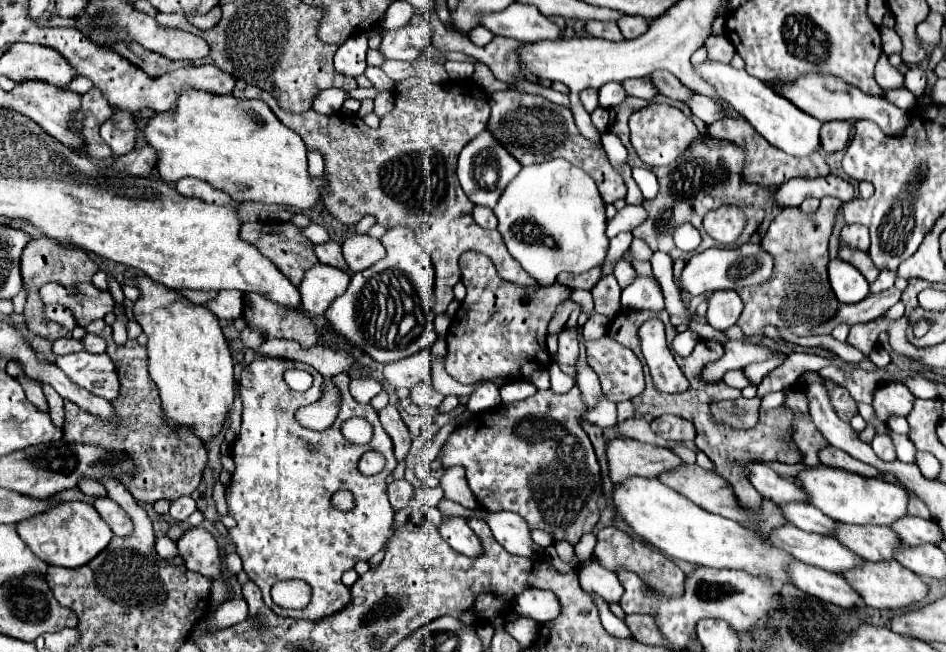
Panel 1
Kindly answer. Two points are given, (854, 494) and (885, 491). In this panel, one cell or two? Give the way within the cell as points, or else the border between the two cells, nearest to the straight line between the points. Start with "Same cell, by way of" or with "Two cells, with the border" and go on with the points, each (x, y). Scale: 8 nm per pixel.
Same cell, by way of (869, 499)

